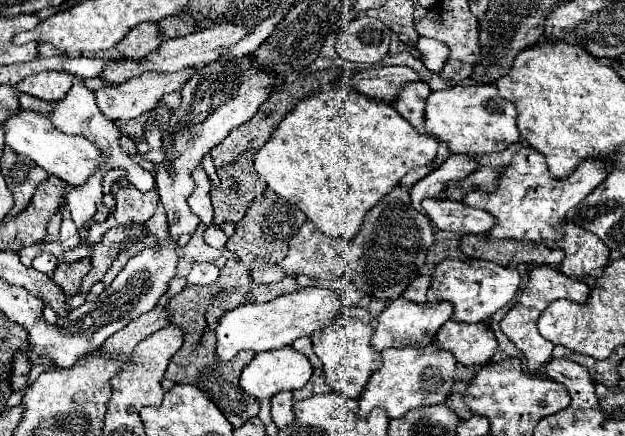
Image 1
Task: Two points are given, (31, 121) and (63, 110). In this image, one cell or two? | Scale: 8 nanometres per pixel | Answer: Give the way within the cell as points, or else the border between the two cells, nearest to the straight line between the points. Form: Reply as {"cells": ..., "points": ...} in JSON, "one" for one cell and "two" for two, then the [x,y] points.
{"cells":"two","points":[[20,108],[32,109],[42,113],[57,129],[67,133],[67,135],[76,135],[88,139],[102,153],[104,165],[101,169]]}

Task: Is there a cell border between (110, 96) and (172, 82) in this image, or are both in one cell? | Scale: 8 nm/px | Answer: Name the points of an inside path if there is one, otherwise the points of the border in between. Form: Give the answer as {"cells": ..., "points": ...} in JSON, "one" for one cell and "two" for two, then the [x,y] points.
{"cells":"one","points":[[139,96]]}

